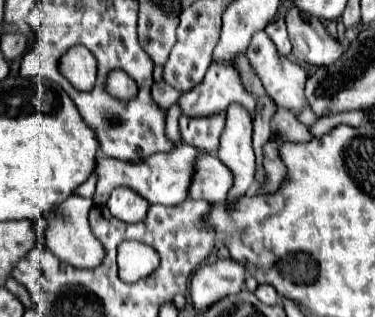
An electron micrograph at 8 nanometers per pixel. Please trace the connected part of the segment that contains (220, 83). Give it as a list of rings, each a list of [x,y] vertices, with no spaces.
[[[212,64],[206,72],[204,82],[184,92],[178,104],[188,116],[210,116],[226,110],[230,104],[242,104],[250,112],[256,108],[256,102],[244,90],[238,72],[234,68],[218,64]]]

